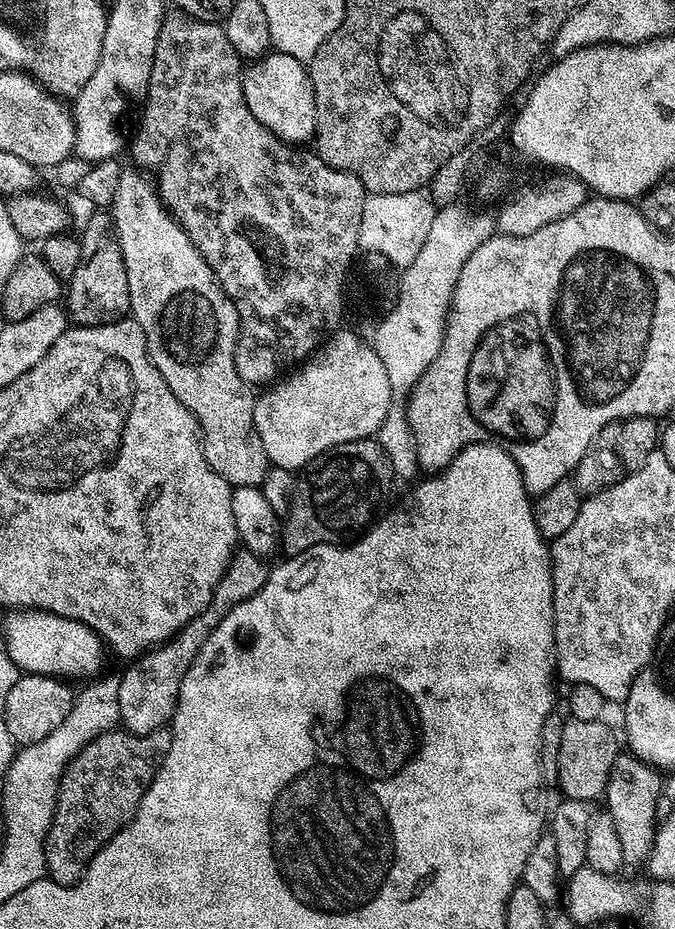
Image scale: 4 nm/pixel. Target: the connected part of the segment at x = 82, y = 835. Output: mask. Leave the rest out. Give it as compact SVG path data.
M167 727L154 730L145 736L135 736L127 730L113 730L103 732L76 755L60 779L54 818L44 843L48 863L46 872L50 879L59 884L79 882L94 854L98 854L98 850L106 846L106 842L110 842L110 838L114 838L114 834L118 834L120 829L126 827L134 818L137 806L142 802L146 790L152 785L156 771L160 769L160 763L163 762L171 745L172 734Z

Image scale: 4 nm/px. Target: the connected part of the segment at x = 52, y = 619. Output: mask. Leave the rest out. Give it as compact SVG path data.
M25 608L13 613L4 624L2 639L21 673L55 676L65 682L88 682L101 675L106 645L90 626L53 612L43 612L41 608Z

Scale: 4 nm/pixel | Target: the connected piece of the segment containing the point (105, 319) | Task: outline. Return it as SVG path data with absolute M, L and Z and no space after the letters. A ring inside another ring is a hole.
M96 210L93 213L84 228L85 238L96 240L92 244L92 253L88 252L78 262L73 276L66 280L66 311L73 325L85 328L95 324L112 324L115 320L125 319L132 311L126 266L120 241L113 238L114 225L111 215L104 210Z

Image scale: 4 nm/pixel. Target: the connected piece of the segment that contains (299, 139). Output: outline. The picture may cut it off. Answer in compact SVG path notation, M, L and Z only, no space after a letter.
M277 51L270 52L253 61L243 71L241 80L250 112L279 140L293 146L304 146L307 140L309 143L315 137L317 103L314 102L313 82L303 61Z

